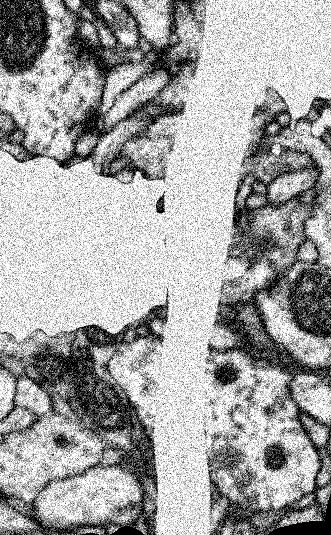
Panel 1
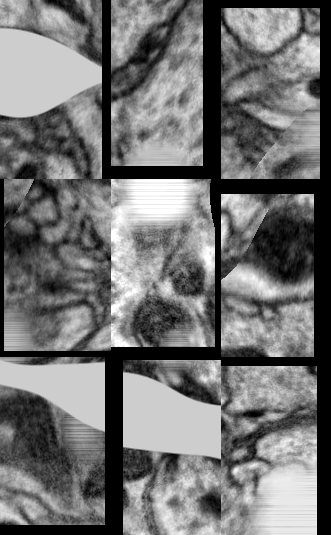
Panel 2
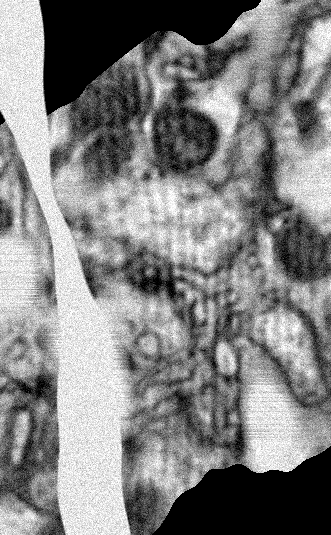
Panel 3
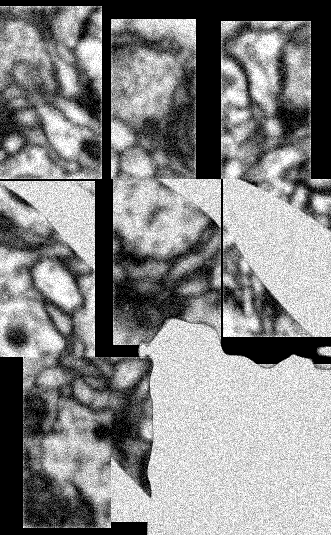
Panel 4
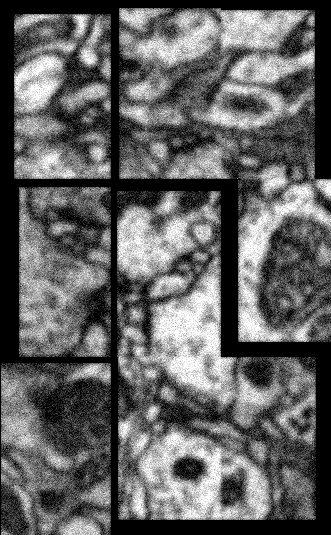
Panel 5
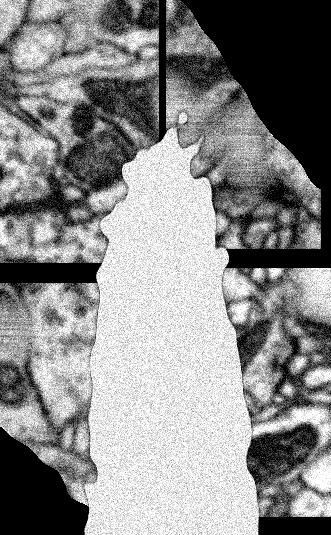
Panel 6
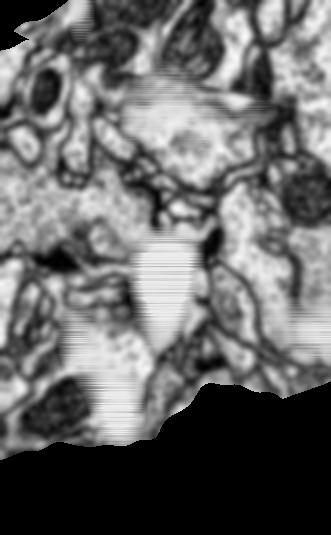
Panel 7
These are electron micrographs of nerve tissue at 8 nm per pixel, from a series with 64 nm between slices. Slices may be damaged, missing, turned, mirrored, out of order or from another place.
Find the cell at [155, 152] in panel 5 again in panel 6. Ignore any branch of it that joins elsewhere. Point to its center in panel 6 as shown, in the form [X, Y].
[298, 363]

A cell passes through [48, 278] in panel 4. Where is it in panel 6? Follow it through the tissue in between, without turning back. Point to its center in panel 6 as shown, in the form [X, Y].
[78, 328]

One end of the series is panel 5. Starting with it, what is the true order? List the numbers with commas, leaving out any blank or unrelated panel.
5, 2, 6, 3, 7, 1, 4

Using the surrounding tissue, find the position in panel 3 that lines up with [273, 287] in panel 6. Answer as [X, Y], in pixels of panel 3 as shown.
[169, 385]

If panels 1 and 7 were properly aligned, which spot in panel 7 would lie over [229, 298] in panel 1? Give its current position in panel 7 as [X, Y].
[246, 138]

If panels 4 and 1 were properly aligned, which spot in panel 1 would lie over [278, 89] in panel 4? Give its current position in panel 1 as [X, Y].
[174, 33]

